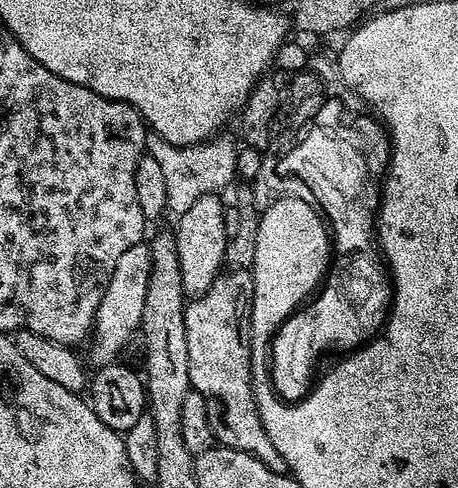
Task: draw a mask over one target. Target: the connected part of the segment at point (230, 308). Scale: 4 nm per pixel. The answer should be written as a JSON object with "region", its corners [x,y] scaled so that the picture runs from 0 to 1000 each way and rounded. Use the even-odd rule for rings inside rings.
{"region":[[[469,594],[439,605],[402,633],[406,717],[410,719],[410,783],[417,801],[474,820],[489,834],[489,863],[474,867],[467,893],[491,918],[548,926],[590,963],[620,967],[624,953],[590,906],[568,863],[568,844],[550,811],[550,740],[546,713],[524,691],[524,631],[507,615],[480,615]]]}

